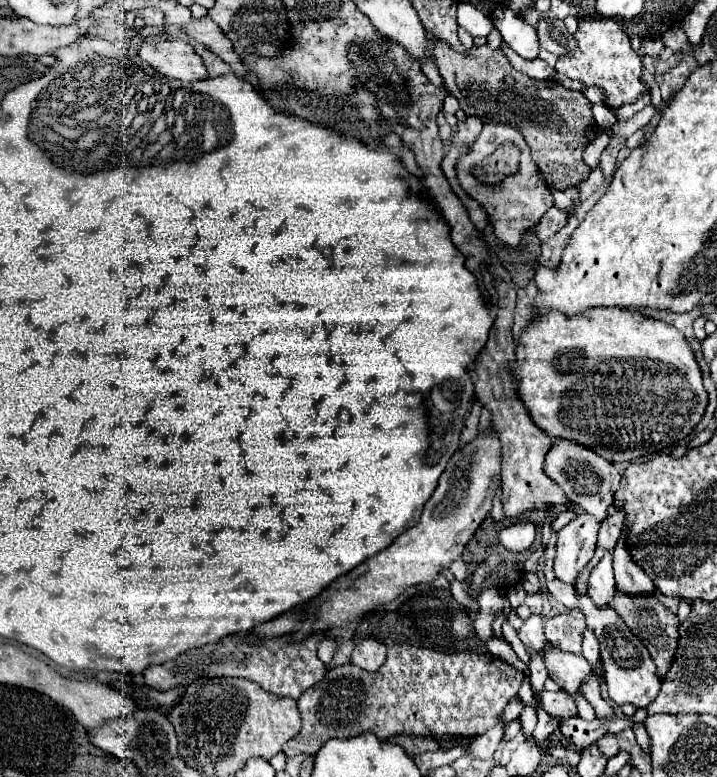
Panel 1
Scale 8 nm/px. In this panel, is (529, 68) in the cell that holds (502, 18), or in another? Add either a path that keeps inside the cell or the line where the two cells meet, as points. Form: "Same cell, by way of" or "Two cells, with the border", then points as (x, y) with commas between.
Two cells, with the border (503, 41), (515, 53), (518, 53), (525, 59), (531, 60), (538, 57)

